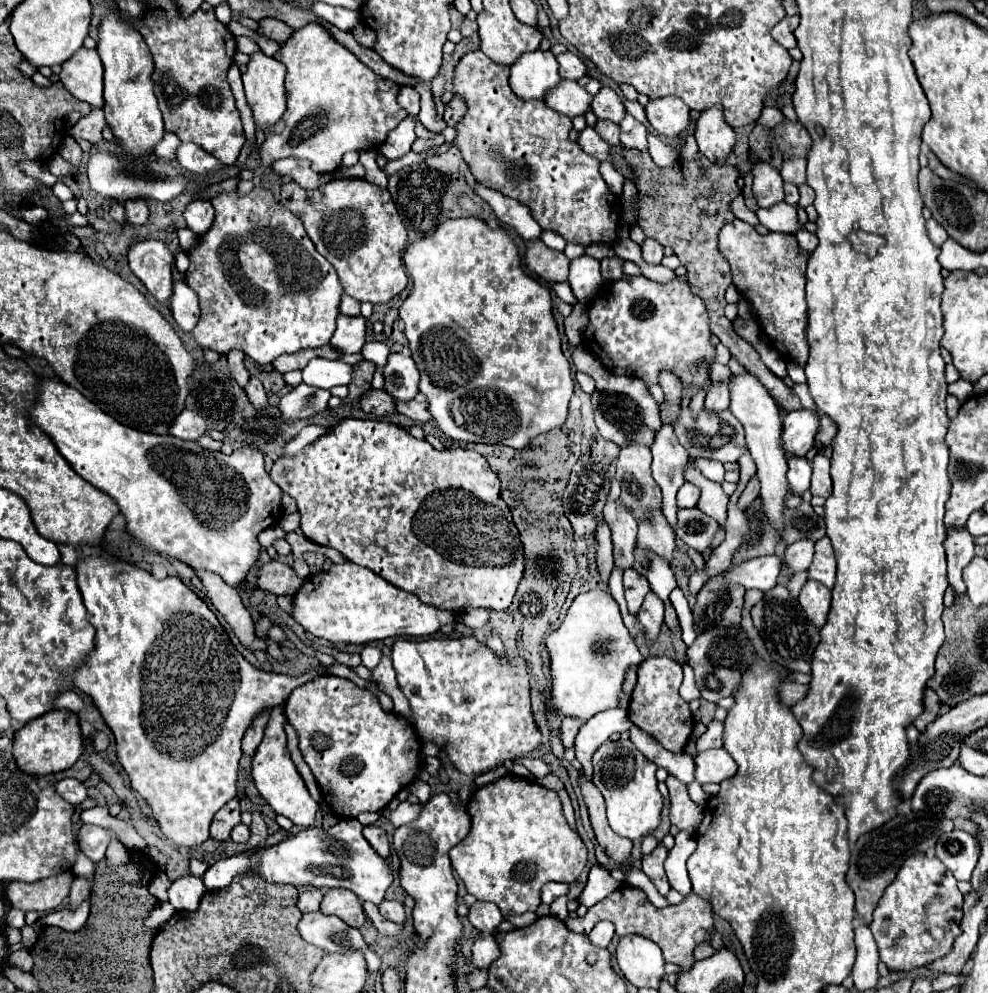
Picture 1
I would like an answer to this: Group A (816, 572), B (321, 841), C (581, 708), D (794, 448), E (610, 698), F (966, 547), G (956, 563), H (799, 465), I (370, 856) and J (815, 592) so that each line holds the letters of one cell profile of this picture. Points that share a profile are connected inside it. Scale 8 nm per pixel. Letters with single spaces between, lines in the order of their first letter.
A
B I
C E
D
F G
H
J

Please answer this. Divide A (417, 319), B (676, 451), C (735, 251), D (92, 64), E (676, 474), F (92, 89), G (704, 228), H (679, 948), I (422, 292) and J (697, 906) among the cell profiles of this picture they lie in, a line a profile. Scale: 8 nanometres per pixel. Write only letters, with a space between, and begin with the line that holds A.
A I
B E
C
D F
G
H J

